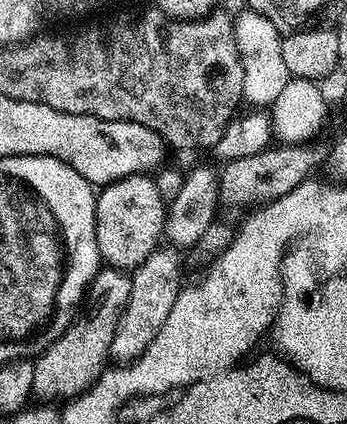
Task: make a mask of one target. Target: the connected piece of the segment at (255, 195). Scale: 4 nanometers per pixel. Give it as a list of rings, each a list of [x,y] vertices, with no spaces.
[[[284,144],[275,148],[267,148],[256,155],[243,156],[242,159],[230,159],[223,163],[219,171],[219,196],[226,196],[223,205],[228,208],[233,206],[248,206],[259,208],[266,202],[273,202],[286,196],[294,188],[303,185],[313,177],[316,165],[320,166],[325,161],[326,154],[320,151],[316,144],[308,144],[297,148],[292,144]]]

